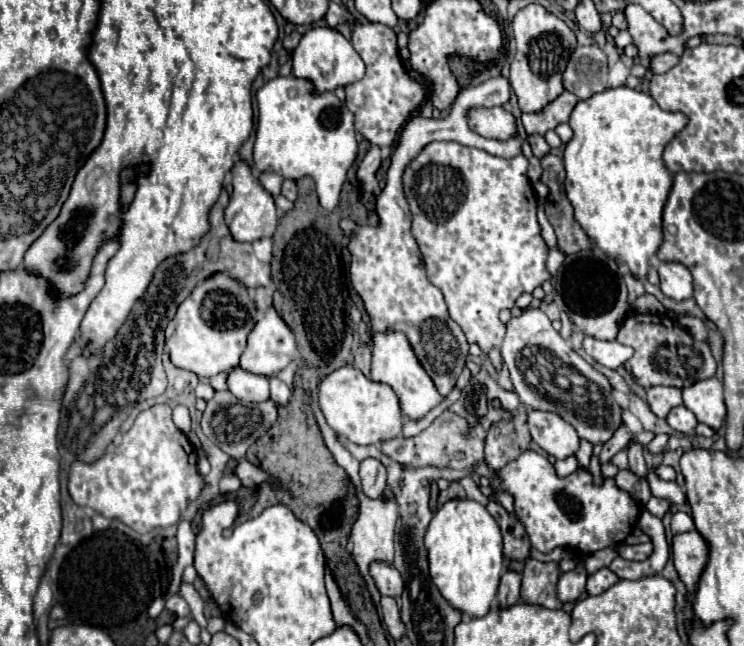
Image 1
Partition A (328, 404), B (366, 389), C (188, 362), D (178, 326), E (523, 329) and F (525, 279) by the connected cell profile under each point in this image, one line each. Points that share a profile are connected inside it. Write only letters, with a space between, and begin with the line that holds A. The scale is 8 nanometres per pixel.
A B
C D
E
F

